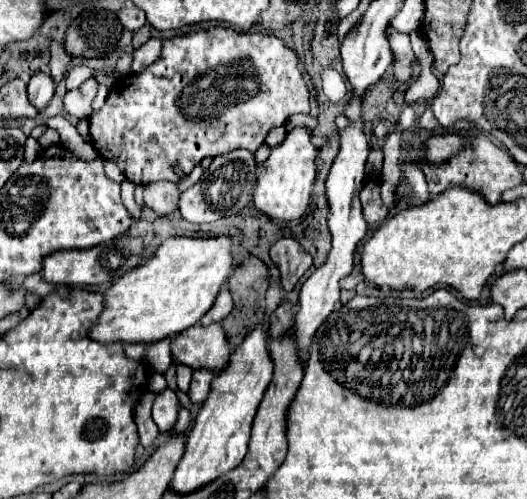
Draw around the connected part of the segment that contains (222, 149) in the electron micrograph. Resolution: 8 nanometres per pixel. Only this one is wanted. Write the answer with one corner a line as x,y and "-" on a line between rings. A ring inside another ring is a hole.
210,27
206,31
200,29
200,31
194,31
194,33
188,33
188,35
166,39
166,41
162,41
160,59
156,59
150,67
146,67
138,75
132,73
132,75
120,77
114,83
114,87
110,87
110,93
108,93
108,99
106,99
104,107
88,117
94,147
98,149
98,153
104,159
114,161
118,165
118,169
126,175
126,179
130,179
136,185
154,183
154,181
160,181
160,179
178,183
180,175
174,173
174,167
180,167
182,173
188,175
204,157
216,157
220,153
228,153
228,151
234,151
234,149
248,149
248,151
254,153
260,145
264,145
264,139
266,139
270,129
284,125
290,119
290,115
294,115
294,113
310,113
310,103
308,103
310,93
308,93
308,87
306,87
306,83
302,79
298,63
300,61
298,61
296,53
292,49
288,49
282,43
282,39
278,39
276,35
268,35
268,33
240,33
240,31
234,31
234,29

